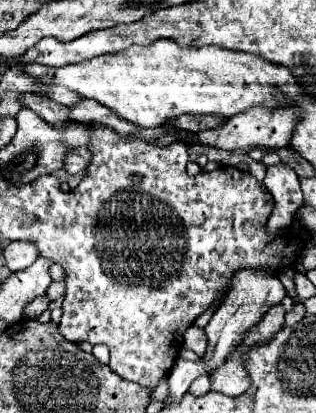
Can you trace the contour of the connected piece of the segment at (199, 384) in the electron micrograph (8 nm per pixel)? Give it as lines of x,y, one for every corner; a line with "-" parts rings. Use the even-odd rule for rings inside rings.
208,375
196,377
194,383
190,385
190,393
192,393
192,395
204,395
206,391
210,391
210,377
208,377

